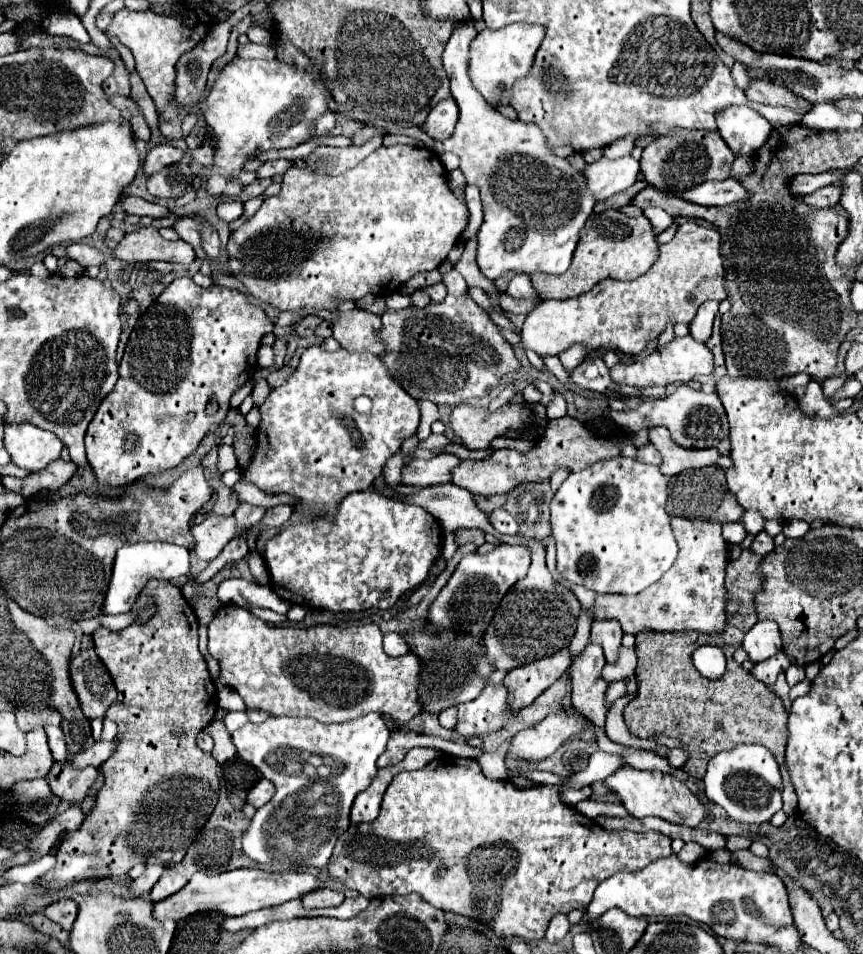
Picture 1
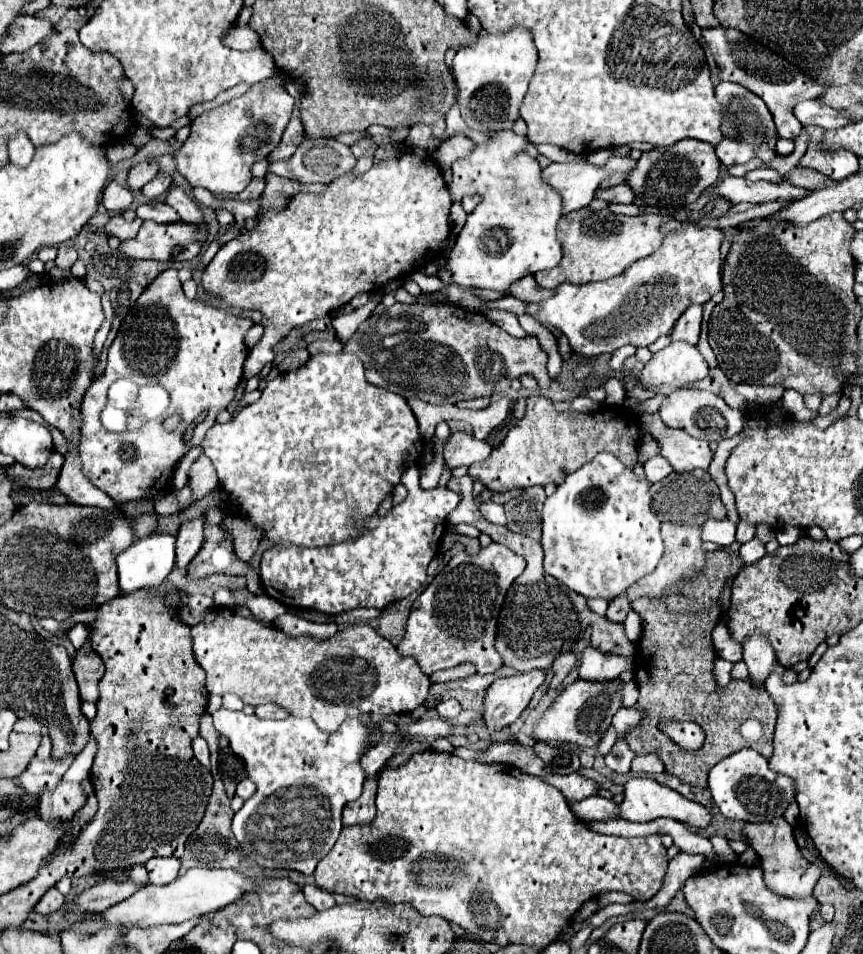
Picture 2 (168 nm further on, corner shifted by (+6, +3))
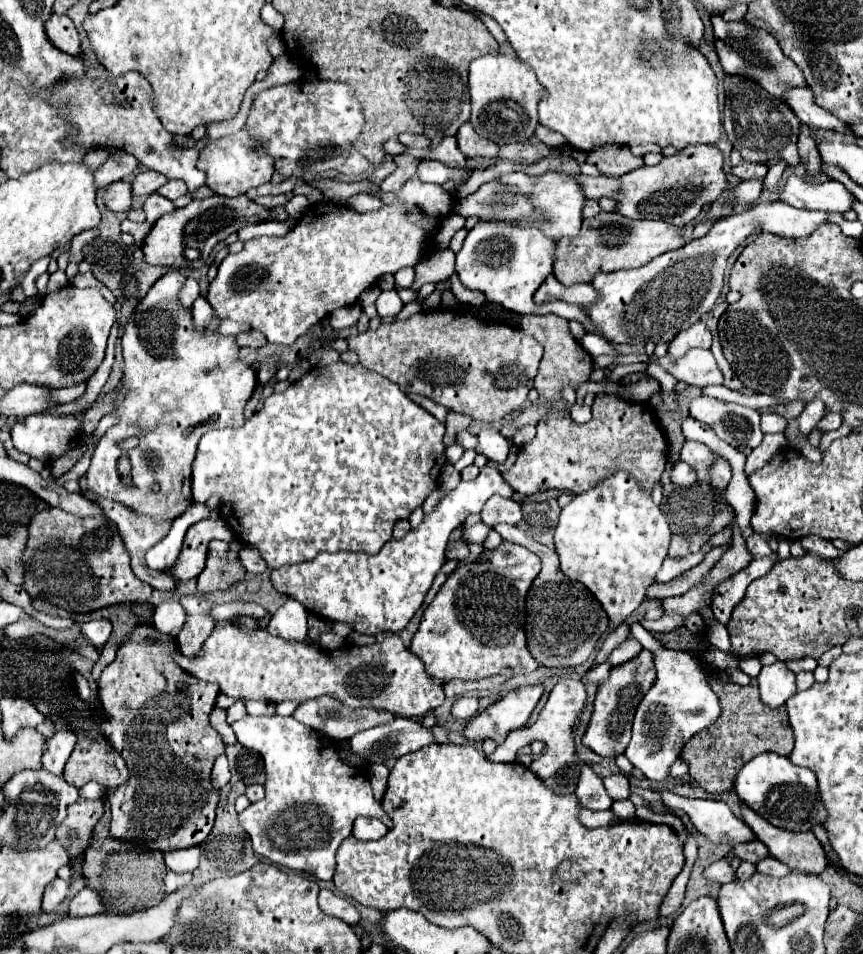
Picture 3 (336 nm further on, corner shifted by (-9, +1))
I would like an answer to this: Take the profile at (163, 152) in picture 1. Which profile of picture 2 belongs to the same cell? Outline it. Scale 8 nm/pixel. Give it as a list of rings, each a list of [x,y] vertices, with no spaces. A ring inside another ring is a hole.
[[[153,158],[151,160],[143,160],[135,168],[131,168],[127,184],[129,184],[131,190],[141,190],[149,180],[155,178],[157,172],[159,172],[159,164]]]

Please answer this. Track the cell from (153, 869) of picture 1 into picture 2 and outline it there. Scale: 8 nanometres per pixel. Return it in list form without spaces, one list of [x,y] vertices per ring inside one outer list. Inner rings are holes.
[[[103,880],[103,882],[97,882],[93,888],[87,888],[79,896],[75,896],[73,904],[81,912],[91,912],[91,914],[103,912],[105,908],[129,898],[139,888],[141,888],[141,884],[135,884],[135,882]]]

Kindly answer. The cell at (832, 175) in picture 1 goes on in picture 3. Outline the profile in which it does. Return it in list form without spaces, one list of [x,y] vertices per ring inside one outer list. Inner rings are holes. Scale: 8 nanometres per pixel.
[[[754,178],[752,180],[744,180],[728,196],[728,202],[730,204],[738,204],[738,206],[750,206],[756,200],[756,196],[762,192],[762,188],[764,188],[764,182],[762,180],[754,180]]]

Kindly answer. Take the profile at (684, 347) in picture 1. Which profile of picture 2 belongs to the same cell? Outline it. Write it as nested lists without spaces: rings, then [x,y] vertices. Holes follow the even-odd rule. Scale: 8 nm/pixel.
[[[671,342],[667,348],[653,354],[645,364],[639,380],[649,386],[685,386],[689,382],[703,380],[709,374],[709,366],[699,350],[687,342]]]

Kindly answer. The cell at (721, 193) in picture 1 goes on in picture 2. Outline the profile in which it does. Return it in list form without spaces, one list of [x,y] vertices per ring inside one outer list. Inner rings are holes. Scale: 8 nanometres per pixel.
[[[727,176],[721,186],[715,188],[717,196],[723,196],[731,204],[739,202],[771,202],[771,200],[801,200],[811,194],[811,190],[793,186],[791,182],[783,180],[781,184],[773,182],[749,182],[745,178]]]

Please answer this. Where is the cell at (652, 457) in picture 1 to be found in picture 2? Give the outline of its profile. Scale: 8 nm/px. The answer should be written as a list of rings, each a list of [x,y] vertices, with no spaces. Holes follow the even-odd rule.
[[[655,456],[655,458],[647,460],[647,464],[645,464],[645,474],[647,474],[649,482],[659,482],[665,476],[669,476],[671,472],[673,472],[673,468],[663,456]]]

